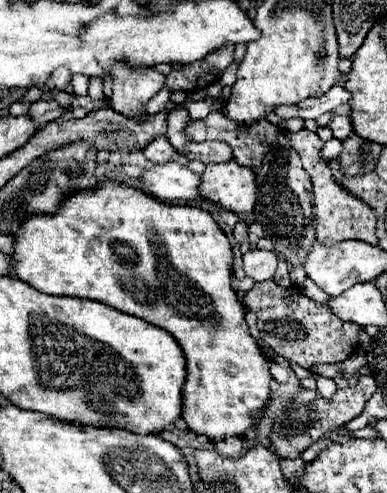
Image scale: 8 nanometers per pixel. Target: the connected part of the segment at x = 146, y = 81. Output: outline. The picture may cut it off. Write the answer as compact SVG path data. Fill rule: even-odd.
M117 62L111 70L113 76L113 108L133 116L137 120L145 118L145 104L165 86L165 74L155 68L129 68Z

